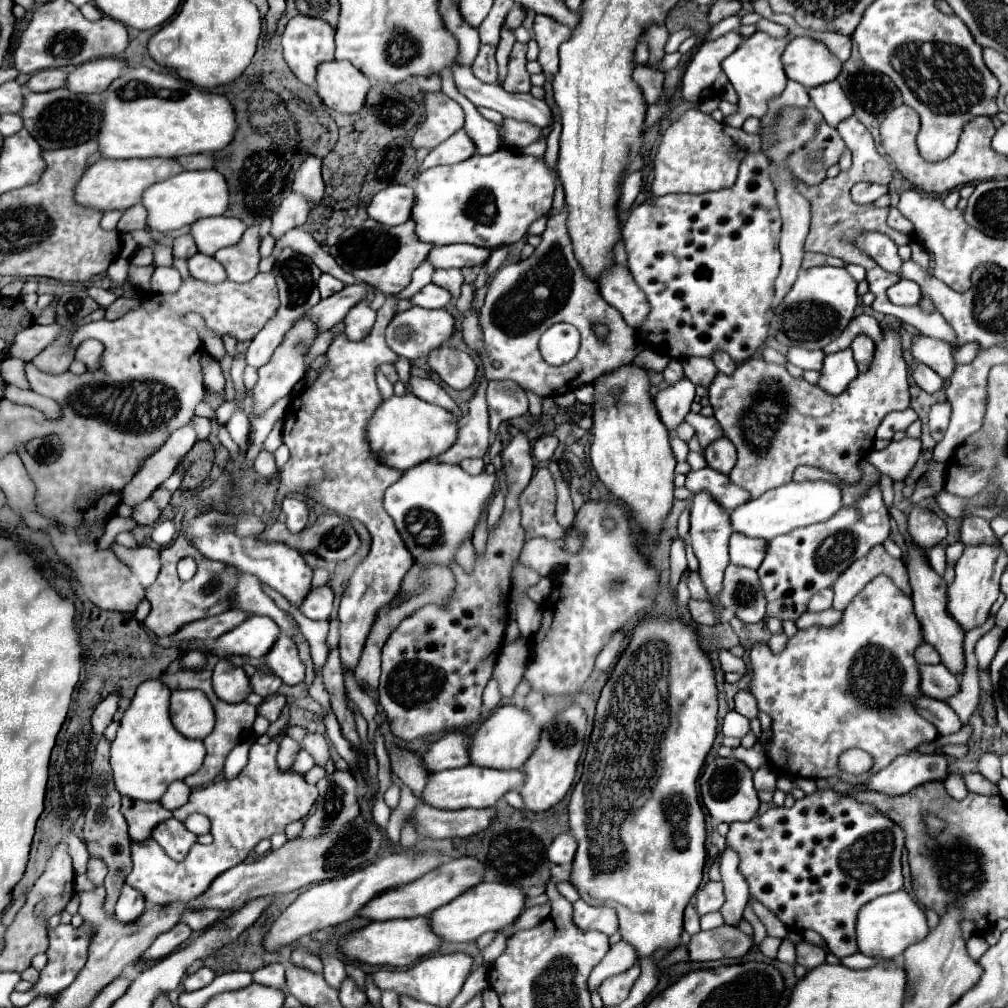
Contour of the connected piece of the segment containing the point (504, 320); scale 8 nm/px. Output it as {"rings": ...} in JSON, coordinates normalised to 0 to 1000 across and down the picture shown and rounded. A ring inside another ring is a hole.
{"rings":[[[562,210],[544,216],[542,230],[530,252],[512,264],[504,262],[492,272],[474,312],[480,335],[480,351],[476,351],[480,373],[484,377],[512,377],[520,387],[526,387],[532,393],[556,393],[587,381],[591,373],[605,369],[615,361],[625,361],[631,351],[641,345],[631,327],[619,321],[615,310],[597,298],[591,282],[575,268],[562,230],[562,216]],[[552,319],[569,321],[577,333],[571,355],[558,363],[544,361],[534,349],[536,333]],[[593,319],[603,323],[605,329],[601,335],[593,335],[587,329],[587,323]]]}

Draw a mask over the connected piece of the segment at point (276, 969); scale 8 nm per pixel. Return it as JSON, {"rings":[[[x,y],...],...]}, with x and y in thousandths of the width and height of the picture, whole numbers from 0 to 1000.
{"rings":[[[272,954],[272,956],[266,956],[266,958],[250,964],[250,970],[256,976],[266,976],[270,980],[282,980],[282,976],[284,976],[282,964],[284,964],[284,960],[276,954]]]}

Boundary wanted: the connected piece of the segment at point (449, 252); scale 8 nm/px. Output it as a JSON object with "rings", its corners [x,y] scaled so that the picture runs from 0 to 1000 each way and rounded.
{"rings":[[[446,242],[429,246],[425,258],[431,266],[460,266],[460,264],[476,264],[486,256],[488,248],[474,246],[468,242]]]}

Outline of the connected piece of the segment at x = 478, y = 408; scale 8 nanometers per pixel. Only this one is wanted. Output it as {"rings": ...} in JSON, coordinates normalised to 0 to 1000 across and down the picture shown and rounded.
{"rings":[[[482,377],[476,379],[472,393],[466,397],[466,407],[460,423],[456,423],[452,440],[435,452],[435,458],[456,460],[460,454],[478,454],[486,442],[486,425],[484,425],[484,405],[482,405]]]}

